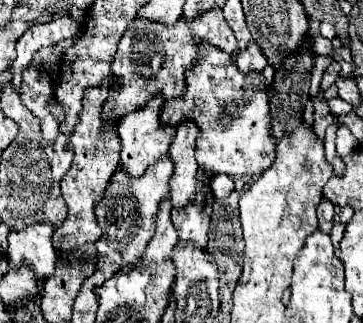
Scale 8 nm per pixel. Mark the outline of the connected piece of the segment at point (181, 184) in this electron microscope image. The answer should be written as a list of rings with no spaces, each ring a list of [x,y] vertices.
[[[182,121],[176,129],[176,137],[170,145],[170,157],[174,161],[174,173],[170,179],[170,199],[174,209],[184,209],[196,195],[196,159],[194,159],[194,145],[198,137],[194,121]]]

